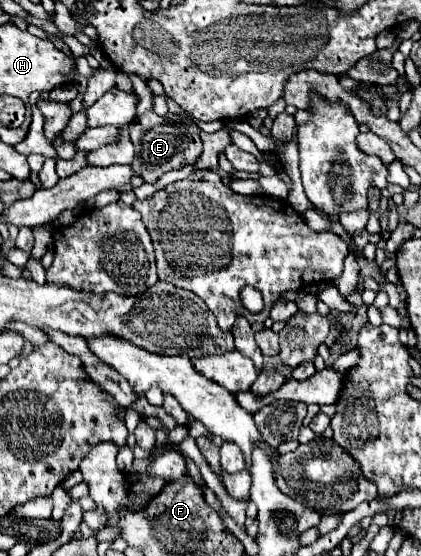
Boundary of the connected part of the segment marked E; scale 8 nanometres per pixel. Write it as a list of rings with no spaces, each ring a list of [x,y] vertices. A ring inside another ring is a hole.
[[[150,110],[138,116],[136,120],[132,120],[132,124],[128,126],[130,140],[136,148],[134,160],[132,160],[134,176],[140,176],[148,184],[158,182],[158,178],[170,170],[180,170],[188,164],[194,164],[202,154],[202,140],[198,136],[198,130],[200,130],[198,124],[194,124],[186,116],[174,116],[174,118],[176,120],[168,120],[168,118],[160,120],[160,116],[156,116]]]

